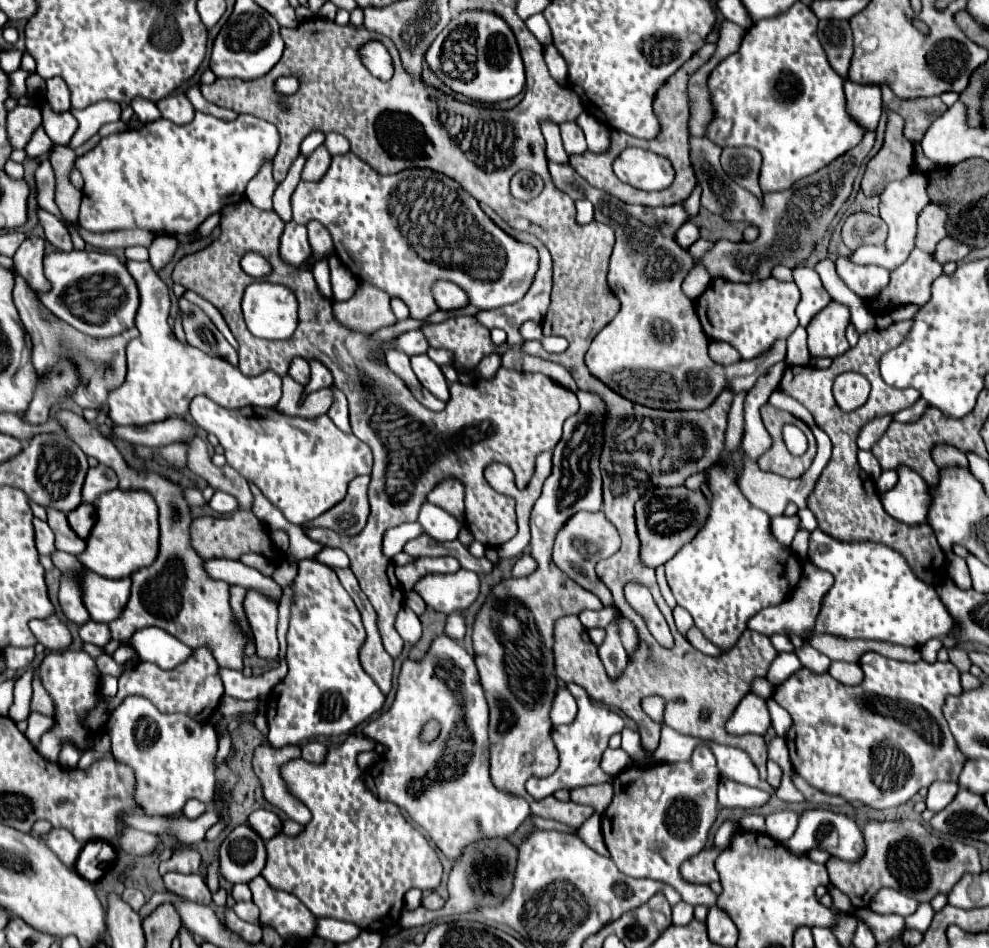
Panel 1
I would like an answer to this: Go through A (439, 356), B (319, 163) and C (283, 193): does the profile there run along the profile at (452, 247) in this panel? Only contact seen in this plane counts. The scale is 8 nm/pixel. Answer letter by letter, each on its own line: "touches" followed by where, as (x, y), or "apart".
A: apart
B: touches (321, 177)
C: touches (290, 200)

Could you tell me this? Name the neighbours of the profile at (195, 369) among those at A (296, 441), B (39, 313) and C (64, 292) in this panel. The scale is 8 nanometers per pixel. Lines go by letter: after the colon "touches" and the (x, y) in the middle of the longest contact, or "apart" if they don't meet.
A: touches (224, 406)
B: touches (126, 363)
C: touches (137, 291)

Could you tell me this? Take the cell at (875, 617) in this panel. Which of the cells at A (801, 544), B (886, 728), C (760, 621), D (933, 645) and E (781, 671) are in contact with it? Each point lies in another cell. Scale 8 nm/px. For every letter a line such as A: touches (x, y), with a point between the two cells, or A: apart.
A: touches (807, 545)
B: touches (813, 670)
C: touches (823, 597)
D: touches (932, 638)
E: touches (797, 658)

